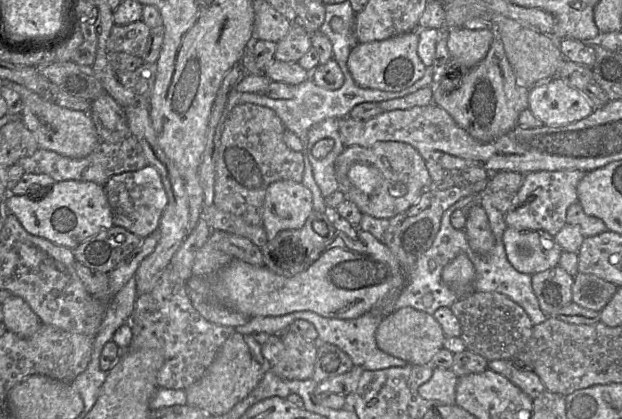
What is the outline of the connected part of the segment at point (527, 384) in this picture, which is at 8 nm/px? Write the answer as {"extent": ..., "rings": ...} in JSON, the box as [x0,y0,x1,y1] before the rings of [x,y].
{"extent":[488,359,546,399],"rings":[[[513,359],[491,360],[488,363],[488,368],[506,377],[532,399],[546,390],[546,387],[536,373],[521,367]]]}

